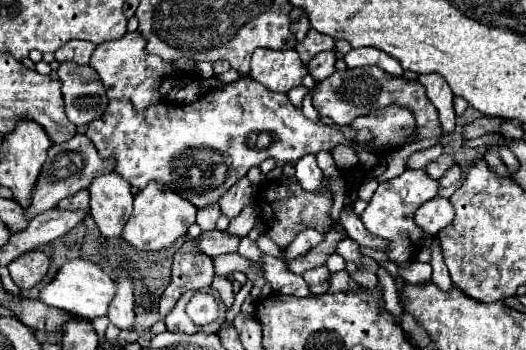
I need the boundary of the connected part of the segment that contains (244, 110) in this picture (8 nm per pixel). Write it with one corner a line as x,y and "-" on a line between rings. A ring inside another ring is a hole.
240,76
234,84
228,84
226,88
204,92
204,96
200,96
192,104
156,104
156,106
146,108
144,112
136,112
128,100
110,100
102,118
90,122
86,136
96,144
102,158
116,156
116,160
118,160
116,174
120,178
124,178
130,186
142,190
142,188
146,188
146,184
150,180
158,180
166,186
174,184
180,190
180,194
186,196
196,208
204,208
212,202
218,202
220,196
230,186
234,186
234,182
238,182
242,176
246,176
246,172
252,166
260,166
266,158
272,158
276,162
276,166
282,168
286,164
294,166
306,154
316,156
322,150
332,152
340,144
352,146
352,148
362,144
366,148
374,148
374,150
384,148
390,152
390,150
402,148
406,144
406,140
408,140
408,144
418,142
414,114
412,114
412,110
406,110
406,106
386,106
382,110
372,110
370,114
358,116
354,120
354,124
350,124
350,128
356,130
354,138
346,138
340,130
336,130
320,120
312,122
302,114
300,108
290,104
286,94
270,92
264,86
260,86
258,82
254,82
250,76
-
260,132
270,132
270,136
272,136
270,146
264,150
260,150
256,146
256,138

